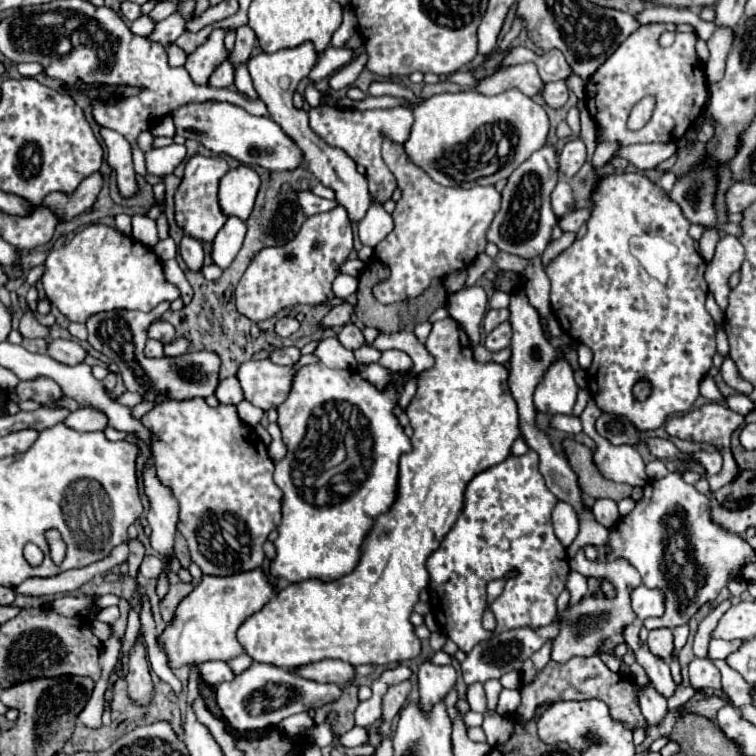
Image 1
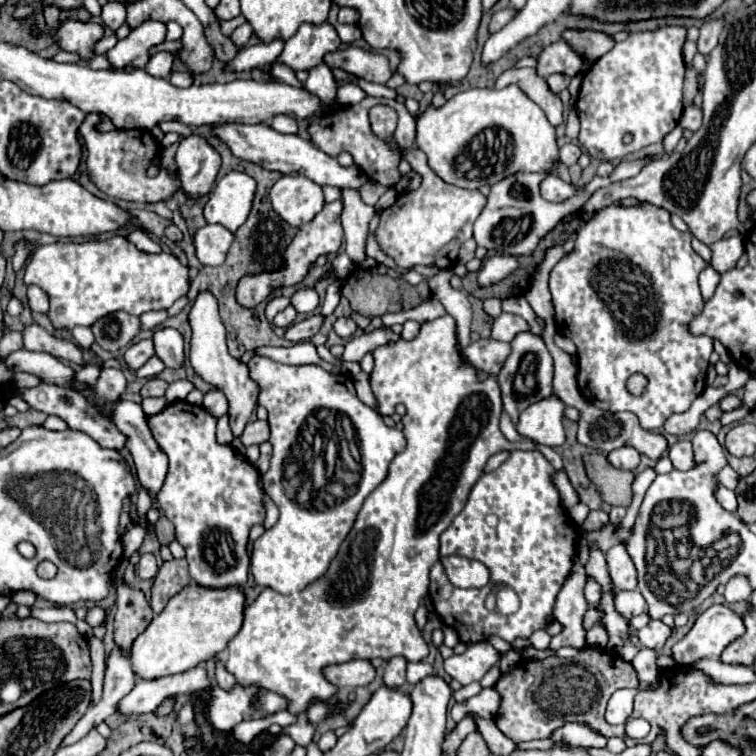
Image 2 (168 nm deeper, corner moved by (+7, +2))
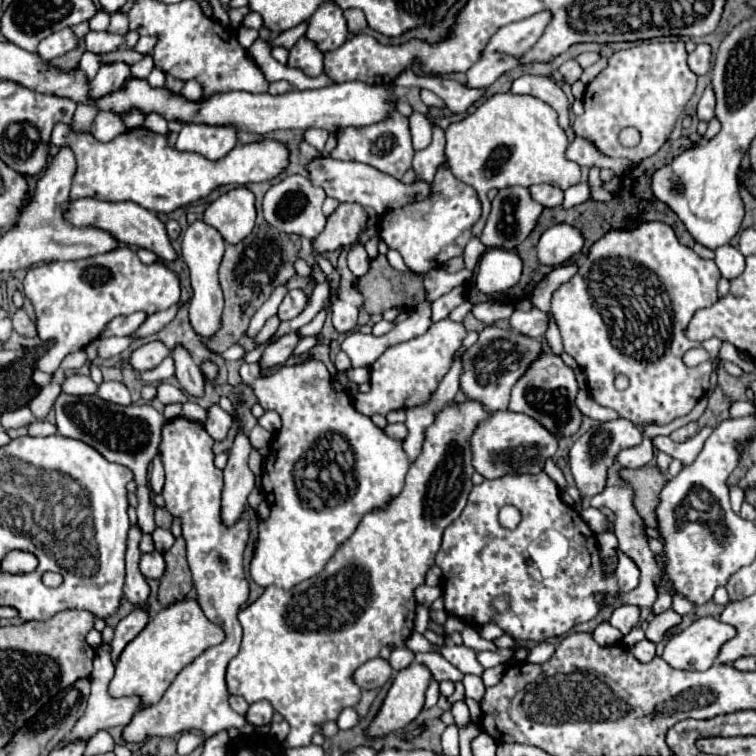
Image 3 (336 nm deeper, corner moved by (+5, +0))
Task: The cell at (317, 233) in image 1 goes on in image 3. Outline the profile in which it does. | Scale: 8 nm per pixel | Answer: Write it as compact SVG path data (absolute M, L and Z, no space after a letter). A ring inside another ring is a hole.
M340 203L336 211L328 217L324 231L314 239L314 249L318 253L336 251L358 239L366 221L366 211L358 203Z

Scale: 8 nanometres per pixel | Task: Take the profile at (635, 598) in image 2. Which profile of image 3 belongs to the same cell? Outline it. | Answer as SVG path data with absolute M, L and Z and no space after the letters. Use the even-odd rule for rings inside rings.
M618 605L610 615L610 625L616 627L622 635L630 633L640 619L640 607L638 605Z

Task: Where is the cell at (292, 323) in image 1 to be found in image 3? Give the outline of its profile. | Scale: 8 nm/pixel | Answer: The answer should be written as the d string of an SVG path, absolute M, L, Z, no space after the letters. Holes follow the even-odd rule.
M290 289L278 309L280 321L288 321L288 319L294 319L296 315L300 315L304 311L306 303L308 303L308 297L300 289Z

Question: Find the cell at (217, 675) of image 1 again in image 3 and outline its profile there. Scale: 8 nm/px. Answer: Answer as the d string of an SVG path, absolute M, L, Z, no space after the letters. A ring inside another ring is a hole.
M98 649L96 651L96 657L94 657L94 671L90 675L92 693L90 693L90 699L88 699L86 713L82 715L82 719L78 719L78 723L72 729L72 733L66 735L66 739L62 739L62 743L70 741L70 739L78 739L78 737L92 737L100 729L110 729L110 727L118 727L118 725L120 727L126 727L134 719L134 715L142 707L142 699L140 697L118 697L118 699L112 697L108 693L110 681L112 681L112 659L110 659L110 651Z

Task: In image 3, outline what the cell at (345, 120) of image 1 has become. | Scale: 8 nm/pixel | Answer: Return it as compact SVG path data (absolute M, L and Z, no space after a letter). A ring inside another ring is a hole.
M390 111L386 119L366 125L366 127L346 127L336 133L338 145L332 151L334 159L344 159L344 161L360 161L366 163L386 175L392 175L396 179L402 179L402 175L410 169L414 149L410 141L410 129L408 129L408 117L400 115L398 111Z

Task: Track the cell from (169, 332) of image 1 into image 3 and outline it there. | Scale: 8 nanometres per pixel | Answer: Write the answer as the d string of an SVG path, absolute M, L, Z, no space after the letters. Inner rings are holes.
M176 345L170 351L170 357L174 359L174 365L176 365L176 379L186 389L186 393L202 395L202 391L204 391L204 375L200 371L200 367L192 361L186 347Z

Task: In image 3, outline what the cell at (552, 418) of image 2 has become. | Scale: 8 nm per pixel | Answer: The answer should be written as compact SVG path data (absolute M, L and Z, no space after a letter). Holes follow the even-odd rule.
M496 411L490 419L482 421L474 431L472 439L472 463L474 469L486 479L496 479L506 473L538 473L544 461L558 449L558 437L542 427L536 419L526 413Z

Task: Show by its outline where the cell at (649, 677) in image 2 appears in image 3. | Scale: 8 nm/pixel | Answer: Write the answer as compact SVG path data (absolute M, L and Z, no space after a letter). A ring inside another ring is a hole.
M642 639L640 643L636 643L636 645L632 647L632 653L634 653L634 657L636 657L640 663L650 663L650 661L654 659L654 655L656 655L656 647L654 647L654 643L650 643L648 639Z

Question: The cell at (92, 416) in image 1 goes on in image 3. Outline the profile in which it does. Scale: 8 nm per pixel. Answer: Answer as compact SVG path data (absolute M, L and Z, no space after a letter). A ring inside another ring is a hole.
M34 421L32 425L30 425L30 431L28 431L30 435L34 435L34 437L46 437L46 435L56 435L58 433L58 429L56 429L56 425L54 423L50 423L50 421Z

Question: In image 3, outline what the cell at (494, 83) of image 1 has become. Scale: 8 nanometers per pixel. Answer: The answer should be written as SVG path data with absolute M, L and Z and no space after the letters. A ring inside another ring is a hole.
M520 75L518 79L512 81L512 93L522 93L522 95L534 95L542 101L546 101L556 113L558 113L558 125L562 129L568 129L570 125L570 107L564 91L550 79L542 75Z

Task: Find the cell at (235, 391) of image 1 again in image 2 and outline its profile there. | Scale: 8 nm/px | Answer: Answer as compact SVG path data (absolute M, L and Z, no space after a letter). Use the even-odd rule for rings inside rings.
M212 389L212 391L208 391L208 393L204 395L202 407L218 419L218 417L226 415L226 411L228 411L228 401L226 401L224 393L220 393L218 389Z

